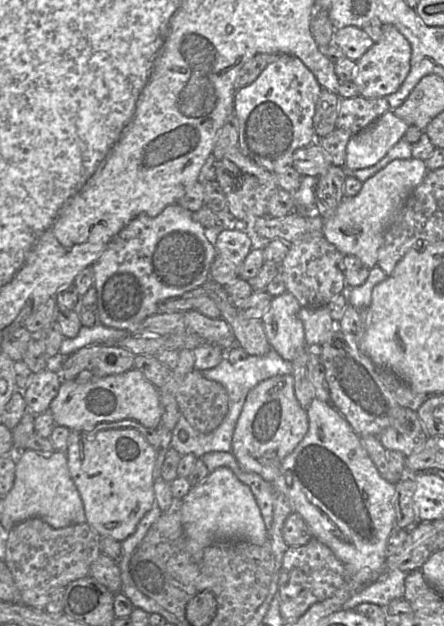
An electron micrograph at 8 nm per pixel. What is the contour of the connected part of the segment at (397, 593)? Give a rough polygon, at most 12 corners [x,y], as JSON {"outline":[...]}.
{"outline":[[386,570],[343,605],[354,610],[362,603],[386,608],[402,599],[408,573]]}

